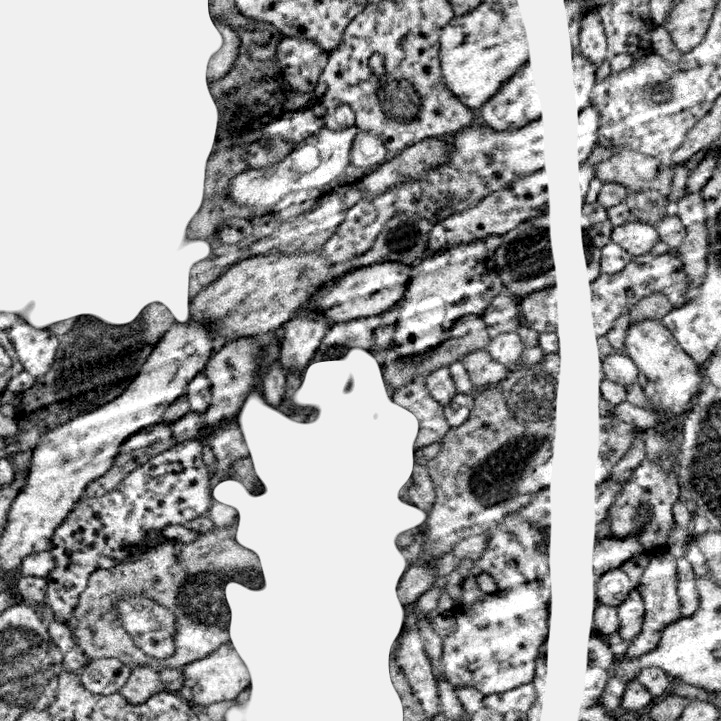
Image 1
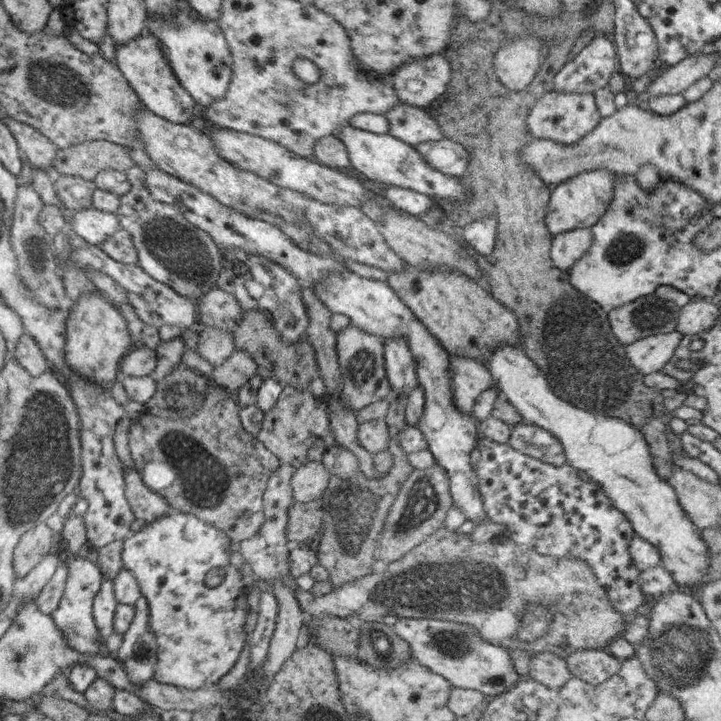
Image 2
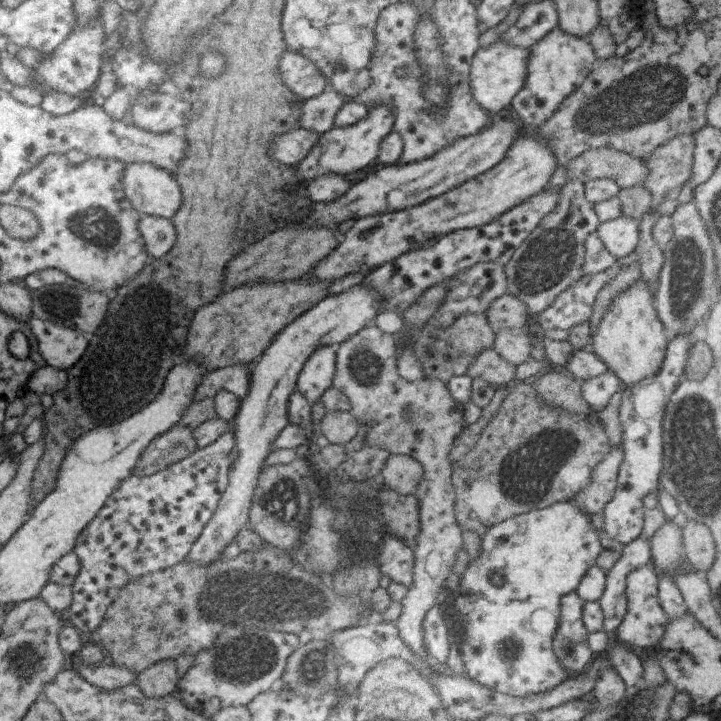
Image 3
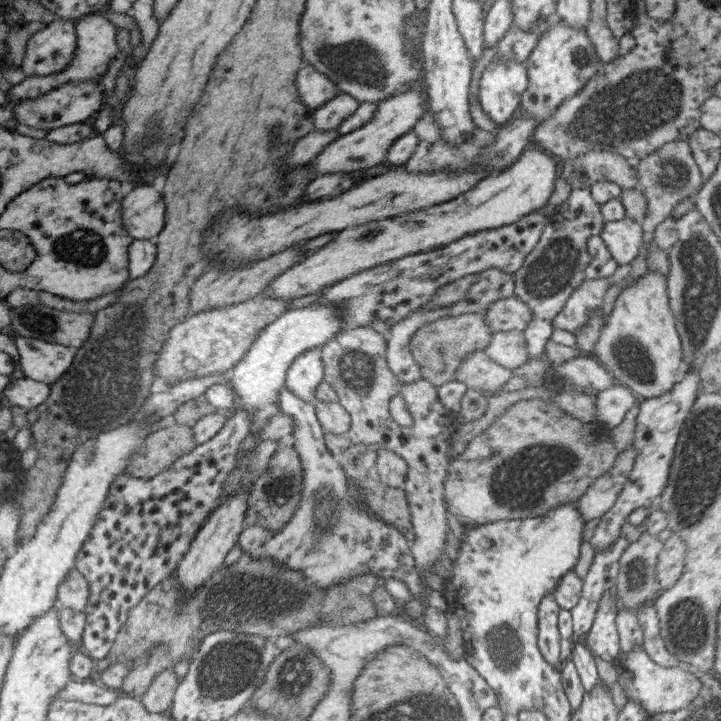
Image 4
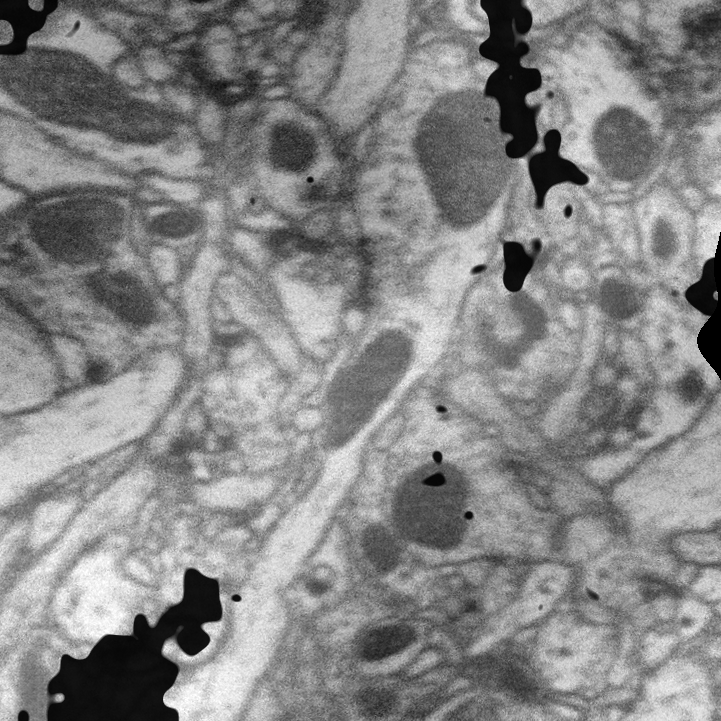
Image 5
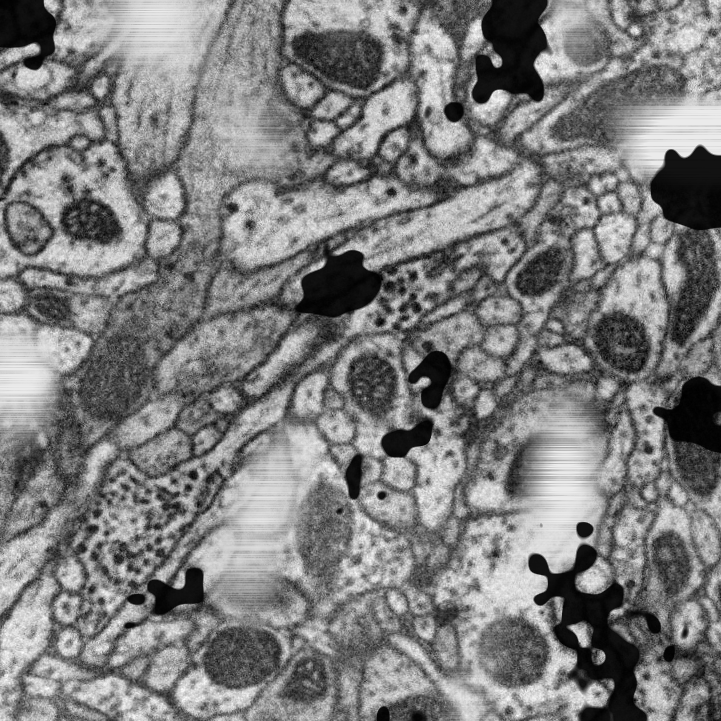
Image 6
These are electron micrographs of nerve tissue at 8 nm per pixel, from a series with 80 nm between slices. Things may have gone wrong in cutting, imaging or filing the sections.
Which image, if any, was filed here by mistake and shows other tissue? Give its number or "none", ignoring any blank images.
5

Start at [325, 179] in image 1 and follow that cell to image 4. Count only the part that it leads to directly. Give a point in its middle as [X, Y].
[354, 152]

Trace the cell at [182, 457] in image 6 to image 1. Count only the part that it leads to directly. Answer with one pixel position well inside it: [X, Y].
[141, 447]

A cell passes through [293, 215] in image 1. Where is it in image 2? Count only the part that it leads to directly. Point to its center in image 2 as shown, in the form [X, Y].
[416, 204]

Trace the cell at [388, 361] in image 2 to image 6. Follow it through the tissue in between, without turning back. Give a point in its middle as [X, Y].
[308, 403]

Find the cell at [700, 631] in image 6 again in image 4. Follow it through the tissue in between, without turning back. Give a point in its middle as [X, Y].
[629, 635]

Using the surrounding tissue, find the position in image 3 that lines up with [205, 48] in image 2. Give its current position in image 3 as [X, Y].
[498, 51]

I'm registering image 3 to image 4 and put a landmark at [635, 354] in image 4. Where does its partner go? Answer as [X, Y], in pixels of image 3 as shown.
[621, 342]

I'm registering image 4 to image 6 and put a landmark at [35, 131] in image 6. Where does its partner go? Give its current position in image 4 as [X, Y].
[34, 162]

